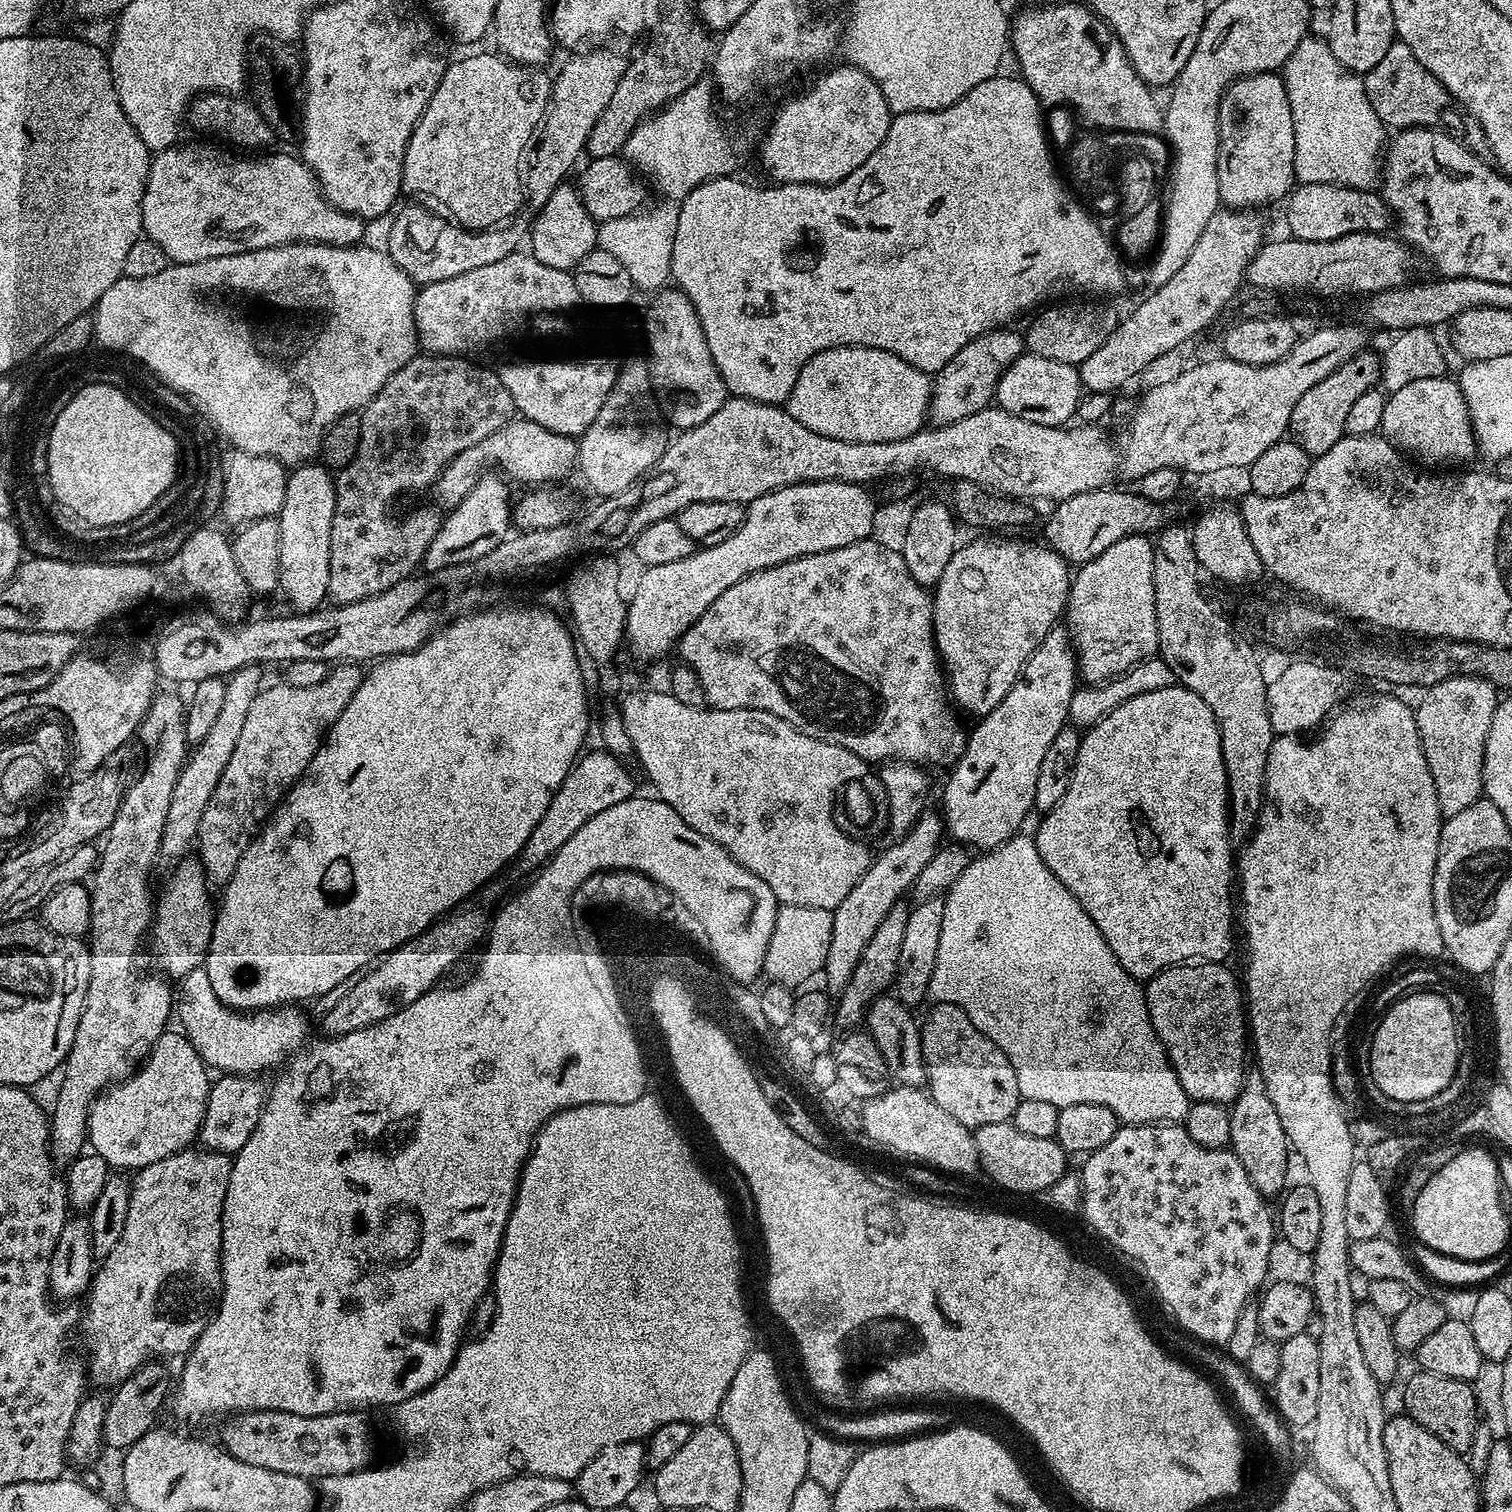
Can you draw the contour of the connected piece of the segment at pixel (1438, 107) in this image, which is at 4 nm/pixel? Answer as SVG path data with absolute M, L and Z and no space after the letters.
M1393 42L1386 58L1382 58L1374 70L1363 73L1362 79L1370 106L1374 106L1378 118L1392 130L1439 125L1444 107L1450 104L1448 91L1442 82L1438 82L1438 78L1434 78L1434 74L1426 70L1418 58L1414 58L1414 50L1410 50L1410 46L1399 42Z

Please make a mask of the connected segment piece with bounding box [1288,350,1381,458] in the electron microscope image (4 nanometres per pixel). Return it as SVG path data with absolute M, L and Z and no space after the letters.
M1372 350L1358 352L1351 356L1332 374L1322 378L1318 386L1310 386L1306 394L1302 394L1298 406L1294 406L1294 414L1290 414L1288 432L1291 439L1302 446L1309 456L1315 458L1326 454L1334 442L1344 437L1344 423L1350 415L1350 409L1354 407L1354 401L1366 394L1366 390L1377 387L1381 383L1381 357L1372 353Z

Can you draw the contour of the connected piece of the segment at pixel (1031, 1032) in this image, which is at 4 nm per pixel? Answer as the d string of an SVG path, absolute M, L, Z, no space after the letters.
M1017 834L1011 836L1005 844L985 851L977 858L969 859L966 870L948 889L943 897L944 913L942 914L942 942L938 946L938 962L934 962L934 974L928 987L929 997L936 1004L953 1004L958 1006L1010 1058L1010 1066L1014 1066L1014 1078L1018 1078L1018 1090L1023 1098L1034 1098L1037 1102L1051 1102L1055 1108L1078 1106L1078 1102L1090 1102L1094 1106L1110 1106L1114 1110L1117 1121L1130 1124L1162 1124L1165 1122L1182 1122L1188 1113L1190 1103L1186 1090L1182 1090L1182 1082L1178 1082L1178 1074L1168 1060L1168 1051L1162 1046L1154 1026L1150 1022L1150 1014L1146 1006L1144 988L1141 981L1136 980L1126 970L1122 970L1122 962L1114 958L1114 950L1106 946L1106 938L1102 938L1102 930L1094 926L1090 914L1082 910L1078 898L1058 882L1058 878L1042 862L1042 854L1038 854L1038 846L1031 835Z

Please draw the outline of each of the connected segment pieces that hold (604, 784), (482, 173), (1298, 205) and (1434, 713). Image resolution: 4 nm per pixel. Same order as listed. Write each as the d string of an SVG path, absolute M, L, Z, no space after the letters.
M603 750L587 752L585 751L573 764L568 777L560 783L560 789L554 794L546 814L542 814L538 826L534 826L530 838L526 838L522 846L518 864L529 874L543 868L585 822L590 822L590 818L594 818L594 814L602 814L602 810L618 806L618 802L626 802L637 791L636 784L624 765L627 763L621 757Z
M476 52L449 63L442 82L438 82L438 90L434 90L422 118L410 134L402 170L405 193L413 192L416 198L429 196L445 204L452 211L451 219L455 223L473 230L495 228L511 221L508 219L525 203L522 157L552 98L552 80L544 70L514 64L507 56L492 52Z
M1300 184L1287 197L1288 228L1291 239L1306 242L1330 242L1351 232L1387 233L1390 209L1376 190L1349 188L1346 184Z
M1452 676L1425 691L1415 705L1416 725L1426 762L1438 790L1441 817L1447 818L1484 796L1484 755L1490 722L1498 703L1498 688L1480 676Z

